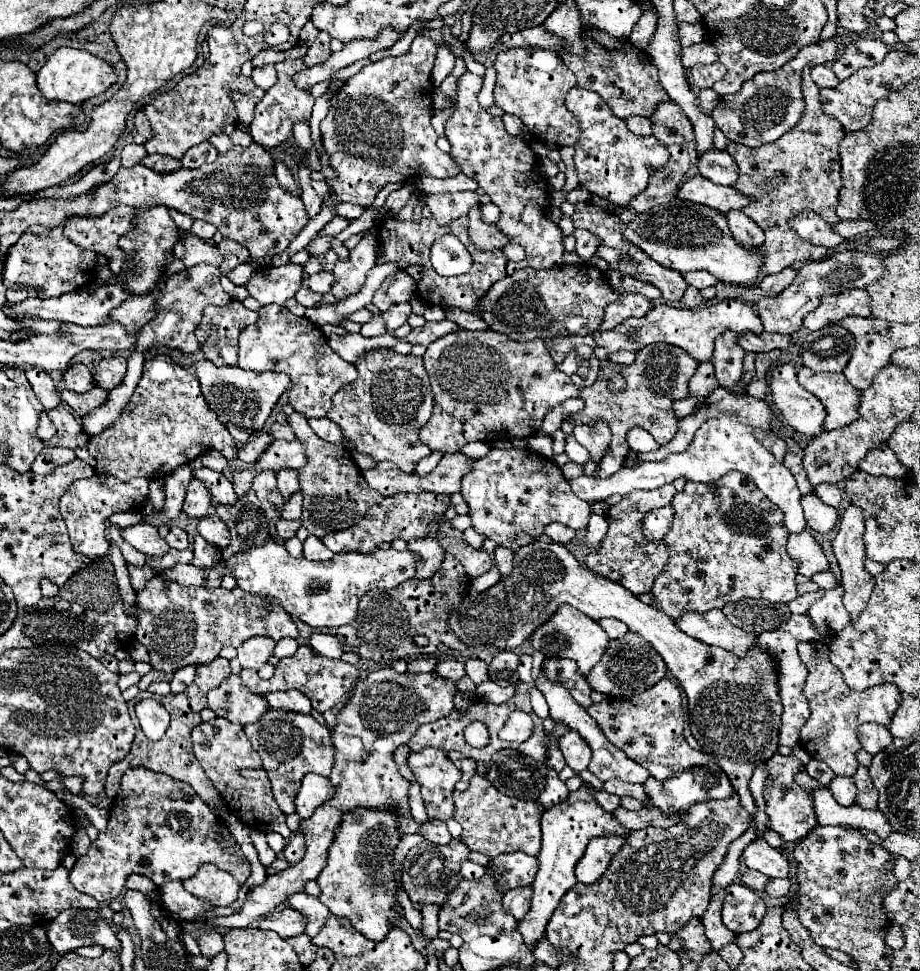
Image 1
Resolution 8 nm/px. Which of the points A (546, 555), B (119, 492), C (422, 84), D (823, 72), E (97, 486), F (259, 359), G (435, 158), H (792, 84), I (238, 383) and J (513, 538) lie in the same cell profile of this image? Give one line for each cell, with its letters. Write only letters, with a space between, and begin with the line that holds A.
A
B E
C G
D
F
H
I
J

